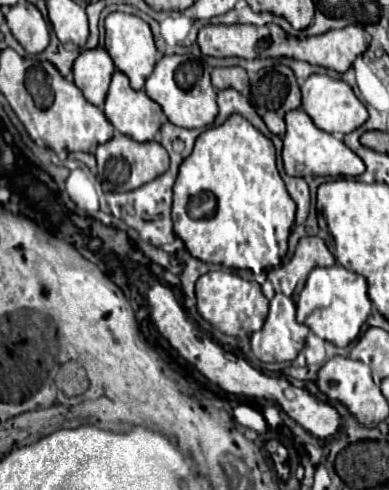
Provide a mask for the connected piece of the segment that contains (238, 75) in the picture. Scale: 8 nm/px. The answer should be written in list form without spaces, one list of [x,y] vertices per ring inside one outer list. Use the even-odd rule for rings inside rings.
[[[216,67],[212,69],[212,85],[214,89],[248,89],[248,73],[242,67]]]

